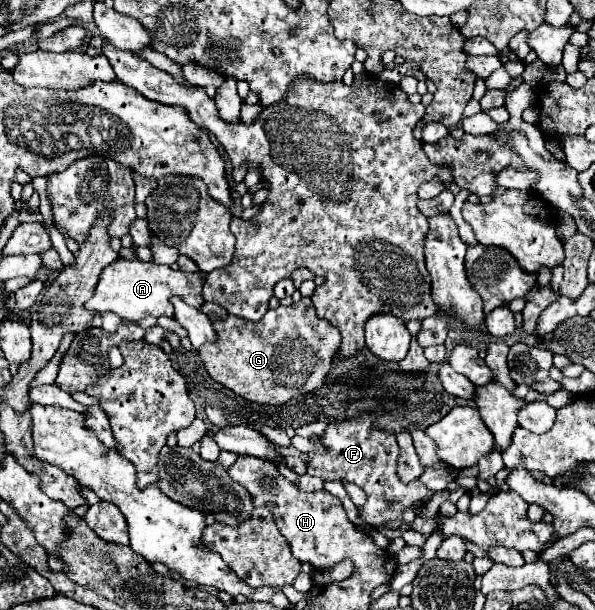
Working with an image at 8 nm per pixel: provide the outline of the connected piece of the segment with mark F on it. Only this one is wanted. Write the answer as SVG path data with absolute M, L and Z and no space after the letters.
M364 411L358 417L332 421L326 427L320 443L328 451L318 453L308 461L308 475L316 475L324 481L358 485L366 493L366 503L358 507L358 511L370 527L380 527L388 521L400 521L406 507L414 507L416 515L420 515L424 505L430 501L430 489L420 479L412 483L402 483L398 479L396 465L400 457L400 447L396 443L396 437L384 429L374 427L370 411Z

